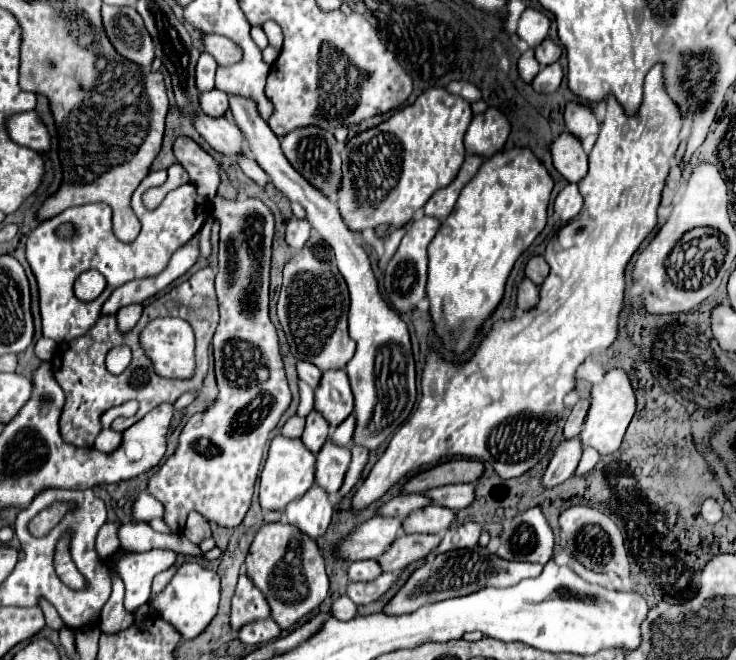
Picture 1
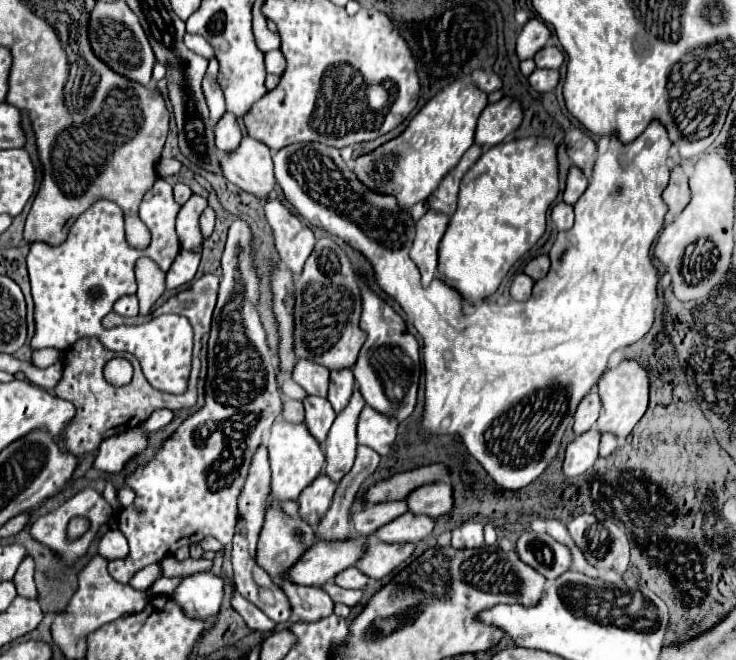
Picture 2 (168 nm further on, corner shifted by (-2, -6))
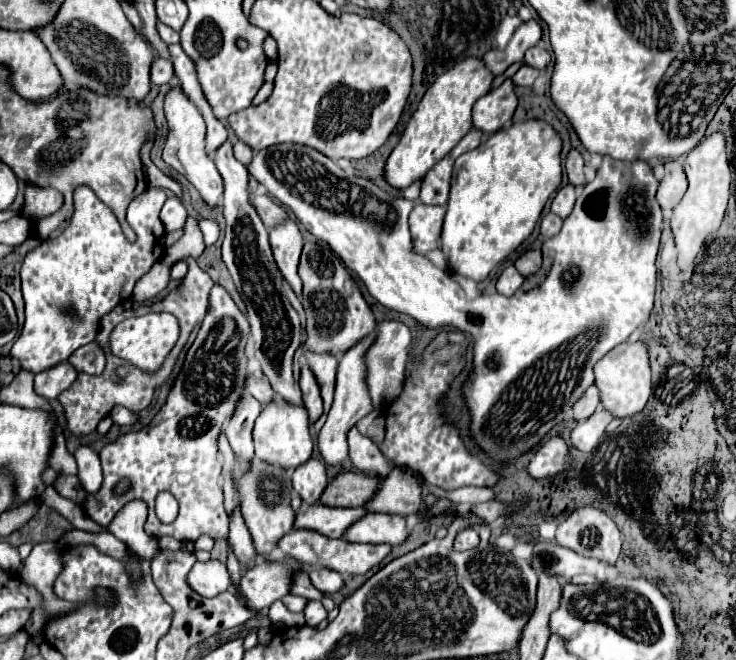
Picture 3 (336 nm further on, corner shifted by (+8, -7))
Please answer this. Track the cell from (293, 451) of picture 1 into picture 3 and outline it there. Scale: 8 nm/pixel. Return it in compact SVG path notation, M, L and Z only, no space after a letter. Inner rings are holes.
M274 398L264 406L260 416L256 418L252 438L254 438L256 458L266 460L270 464L278 464L282 468L296 468L312 456L308 412L304 412L304 406L292 406L288 402L282 402L282 398Z

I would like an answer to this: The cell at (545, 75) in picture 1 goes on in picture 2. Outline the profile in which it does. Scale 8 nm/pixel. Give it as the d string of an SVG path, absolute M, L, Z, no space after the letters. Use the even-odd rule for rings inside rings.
M536 69L530 77L528 77L532 89L540 91L540 93L548 93L554 91L558 81L560 81L560 71L556 69Z

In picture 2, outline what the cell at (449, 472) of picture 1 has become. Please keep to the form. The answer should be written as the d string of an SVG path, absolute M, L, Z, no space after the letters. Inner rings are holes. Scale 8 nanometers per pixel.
M428 465L428 467L418 467L406 473L398 473L386 481L376 483L374 487L368 489L366 501L368 503L384 503L384 501L400 501L410 495L410 491L426 485L426 483L436 483L442 477L448 477L450 469L446 465Z

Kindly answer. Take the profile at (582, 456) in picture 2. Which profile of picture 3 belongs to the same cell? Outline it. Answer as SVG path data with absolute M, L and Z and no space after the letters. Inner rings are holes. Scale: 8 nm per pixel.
M598 408L590 418L580 420L578 426L572 430L572 446L580 452L592 452L600 442L606 426L612 422L612 412Z

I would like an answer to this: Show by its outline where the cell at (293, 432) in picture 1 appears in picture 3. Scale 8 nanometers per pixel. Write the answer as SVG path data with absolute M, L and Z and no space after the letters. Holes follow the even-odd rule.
M248 374L248 378L246 378L246 388L248 388L248 392L254 396L254 398L258 398L262 404L266 404L268 400L274 400L274 390L272 390L272 386L270 386L270 382L266 380L266 378L260 378L260 380L256 380L252 374Z

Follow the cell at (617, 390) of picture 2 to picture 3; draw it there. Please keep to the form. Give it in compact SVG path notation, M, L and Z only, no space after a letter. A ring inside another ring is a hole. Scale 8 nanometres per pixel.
M642 340L636 342L622 342L620 346L612 348L594 368L596 374L596 386L600 390L600 404L606 410L612 410L614 416L632 416L640 412L650 394L652 394L652 382L650 382L650 360L648 360L648 348Z

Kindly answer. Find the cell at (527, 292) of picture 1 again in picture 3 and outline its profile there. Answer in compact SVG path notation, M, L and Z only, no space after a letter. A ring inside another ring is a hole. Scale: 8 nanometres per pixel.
M508 266L508 268L504 268L504 272L500 274L500 278L498 278L498 282L496 282L496 290L498 290L500 294L504 294L504 296L512 296L512 294L522 286L522 282L524 282L522 274L520 274L514 266Z

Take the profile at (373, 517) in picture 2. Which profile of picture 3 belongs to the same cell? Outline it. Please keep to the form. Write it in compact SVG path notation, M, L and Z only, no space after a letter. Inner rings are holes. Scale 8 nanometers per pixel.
M312 504L306 510L296 512L296 530L314 530L328 538L342 538L346 528L362 518L366 508L330 508L324 504Z

